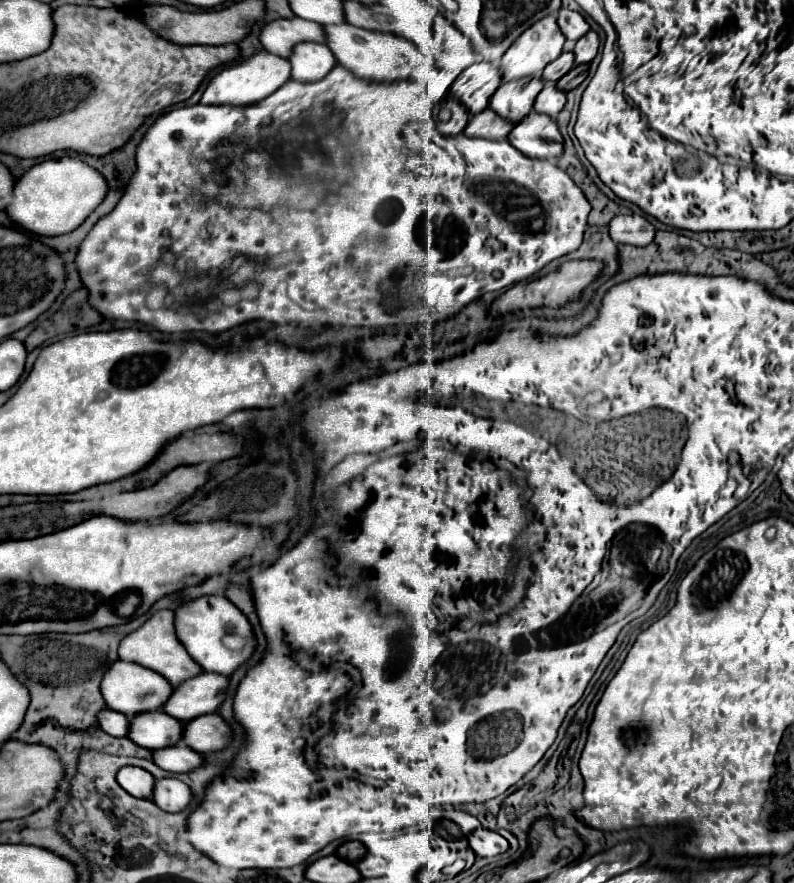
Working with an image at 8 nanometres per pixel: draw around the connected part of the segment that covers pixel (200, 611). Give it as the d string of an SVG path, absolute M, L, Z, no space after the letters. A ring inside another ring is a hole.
M202 596L188 604L182 604L180 608L176 608L174 618L176 618L178 640L182 640L186 644L186 652L190 652L190 656L194 656L194 660L198 660L198 664L202 664L202 670L230 676L244 660L250 658L250 654L256 646L256 640L254 640L254 634L252 634L252 628L248 624L246 616L224 596ZM226 634L242 636L246 640L244 648L240 648L240 650L226 648L222 644L222 636L226 636Z

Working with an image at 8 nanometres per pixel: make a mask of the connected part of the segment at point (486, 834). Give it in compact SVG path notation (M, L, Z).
M476 828L468 836L468 842L470 842L470 848L474 850L474 854L480 858L492 858L492 856L498 856L508 850L508 842L498 832L492 832L486 828Z

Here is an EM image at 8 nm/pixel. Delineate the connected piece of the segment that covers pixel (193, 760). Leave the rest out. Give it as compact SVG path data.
M186 746L154 750L152 760L156 766L160 766L162 770L168 770L168 772L188 772L202 764L202 756Z

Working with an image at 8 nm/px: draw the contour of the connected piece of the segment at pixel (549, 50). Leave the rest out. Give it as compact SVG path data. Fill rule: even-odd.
M556 16L538 20L504 52L500 62L502 82L540 76L546 64L562 54L564 42L566 40L556 24Z

